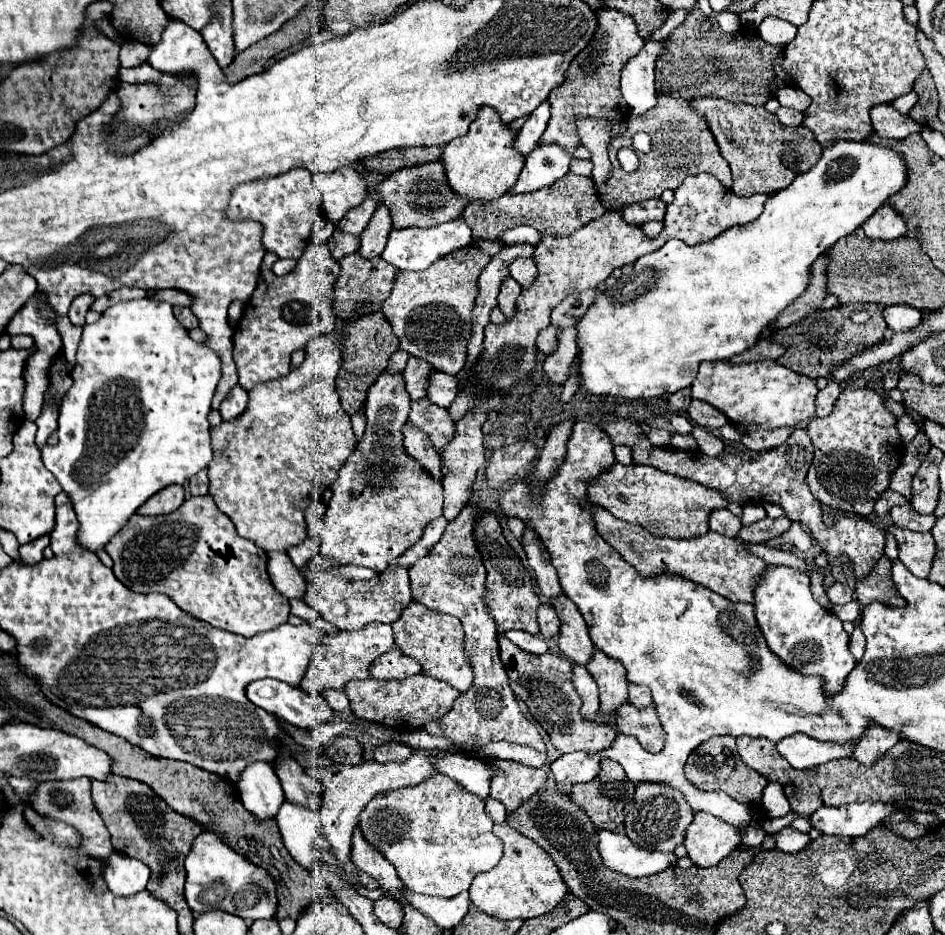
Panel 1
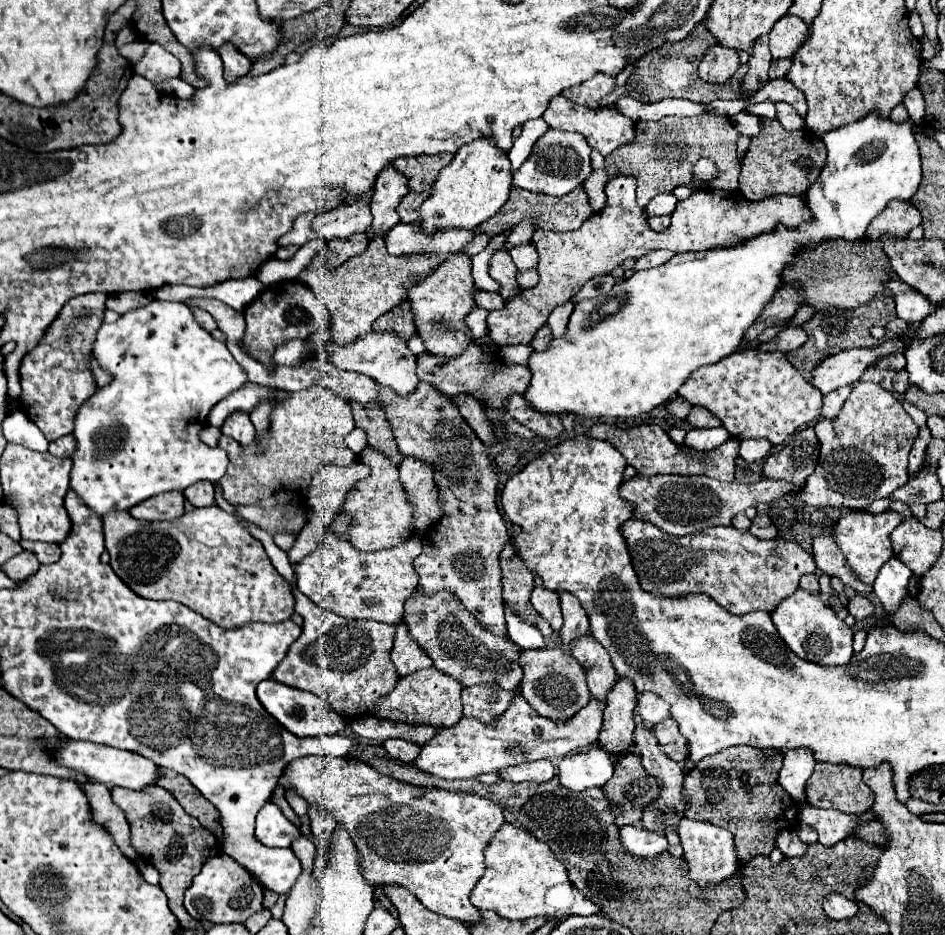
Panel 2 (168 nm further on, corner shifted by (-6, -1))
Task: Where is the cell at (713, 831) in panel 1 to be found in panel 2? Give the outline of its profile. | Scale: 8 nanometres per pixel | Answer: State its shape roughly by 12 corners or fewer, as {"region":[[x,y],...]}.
{"region":[[681,818],[687,876],[699,888],[737,870],[727,830]]}

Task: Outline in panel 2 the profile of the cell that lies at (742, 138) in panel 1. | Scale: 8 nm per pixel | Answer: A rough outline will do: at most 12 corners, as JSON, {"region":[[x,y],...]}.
{"region":[[763,120],[739,192],[803,196],[825,166],[819,134]]}

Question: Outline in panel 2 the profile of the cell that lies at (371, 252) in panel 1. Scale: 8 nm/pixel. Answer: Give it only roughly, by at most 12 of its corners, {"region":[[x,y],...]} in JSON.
{"region":[[397,168],[379,172],[371,230],[383,236],[401,222],[395,208],[407,192]]}

